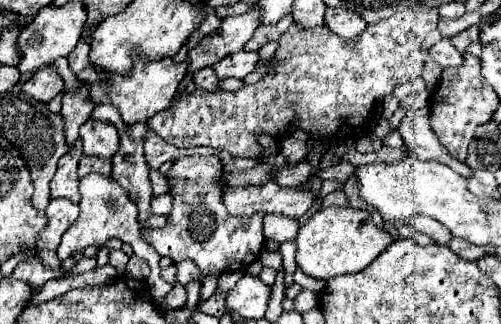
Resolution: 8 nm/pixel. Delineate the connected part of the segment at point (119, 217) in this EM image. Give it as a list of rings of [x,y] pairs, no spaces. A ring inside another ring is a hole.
[[[89,174],[89,176],[83,176],[79,180],[79,192],[81,192],[81,202],[79,202],[79,208],[81,208],[81,214],[77,218],[77,222],[63,234],[61,238],[61,244],[57,248],[57,258],[59,260],[65,260],[69,256],[73,256],[75,252],[81,252],[85,250],[87,246],[97,246],[101,248],[107,240],[111,238],[119,238],[123,242],[129,242],[135,250],[135,254],[139,258],[145,258],[151,266],[151,274],[147,278],[147,284],[149,284],[149,292],[155,300],[161,300],[173,286],[167,284],[159,272],[159,254],[141,238],[141,228],[137,224],[137,206],[133,204],[133,200],[129,198],[129,194],[111,178],[111,176],[101,176],[101,174]]]

